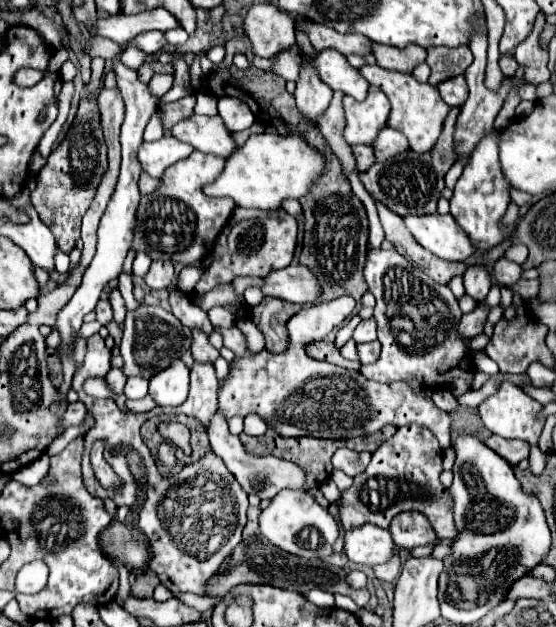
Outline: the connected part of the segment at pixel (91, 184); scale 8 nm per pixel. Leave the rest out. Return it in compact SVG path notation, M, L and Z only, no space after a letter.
M83 96L79 102L77 116L65 136L65 140L51 152L47 164L39 170L35 178L35 190L31 190L31 202L39 214L39 218L49 224L57 246L63 252L71 252L75 240L79 238L81 218L87 212L101 176L107 168L107 144L101 132L101 114L97 108L95 96Z

